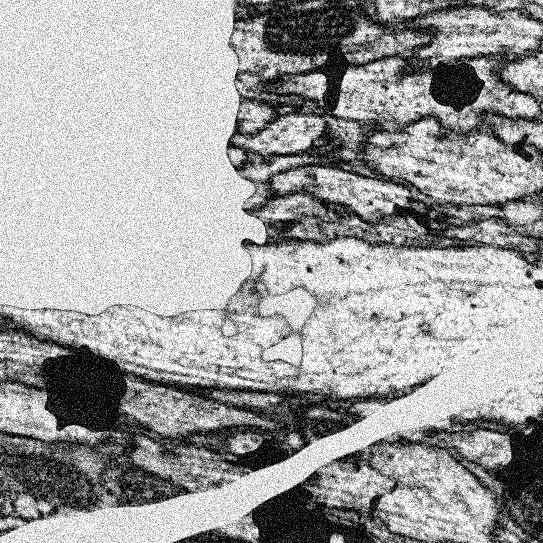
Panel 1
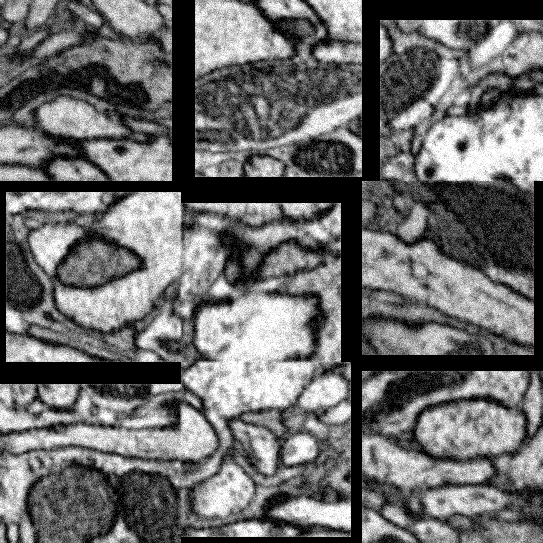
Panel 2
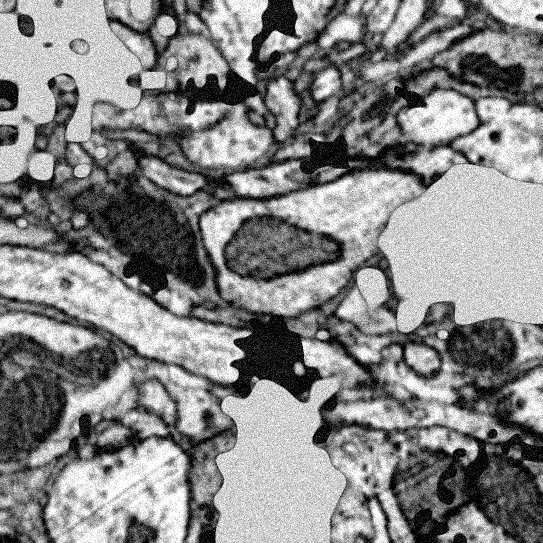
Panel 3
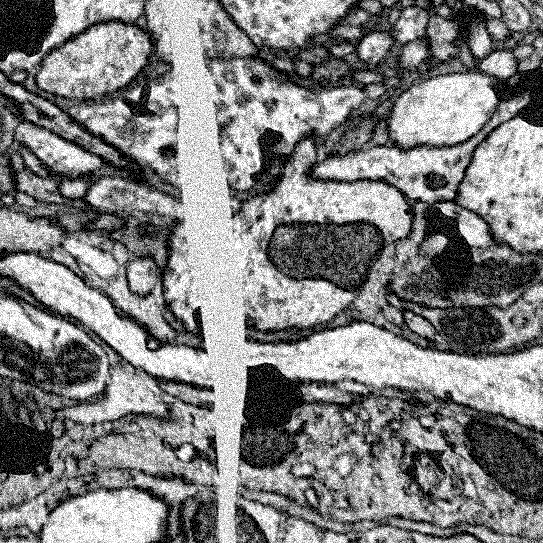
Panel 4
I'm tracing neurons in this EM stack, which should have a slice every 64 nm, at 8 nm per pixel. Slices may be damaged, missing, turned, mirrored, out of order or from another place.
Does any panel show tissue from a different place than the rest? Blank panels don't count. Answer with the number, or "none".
1

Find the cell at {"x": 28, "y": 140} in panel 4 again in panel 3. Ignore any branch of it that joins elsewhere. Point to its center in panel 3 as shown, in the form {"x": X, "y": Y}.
{"x": 218, "y": 137}

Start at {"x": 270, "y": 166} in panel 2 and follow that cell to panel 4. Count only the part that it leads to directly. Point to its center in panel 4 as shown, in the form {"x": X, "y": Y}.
{"x": 426, "y": 330}

